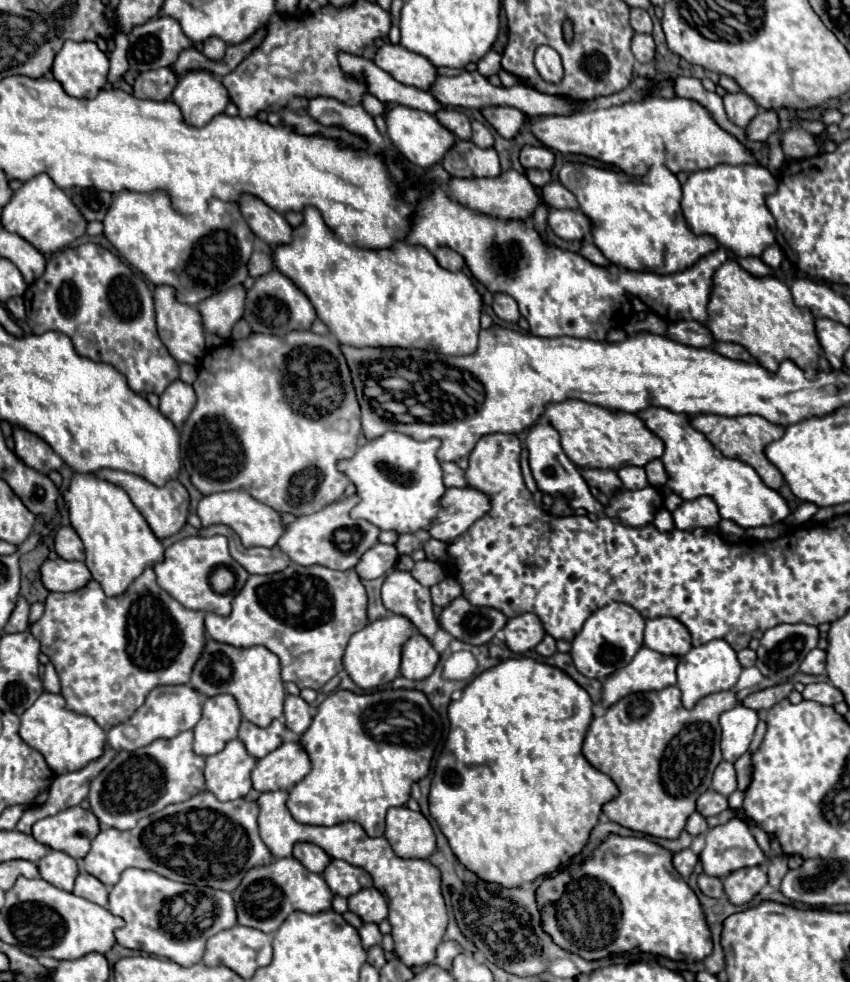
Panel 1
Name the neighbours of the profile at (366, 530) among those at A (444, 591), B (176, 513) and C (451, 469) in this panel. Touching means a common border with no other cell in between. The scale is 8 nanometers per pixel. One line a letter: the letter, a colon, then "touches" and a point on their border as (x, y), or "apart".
A: apart
B: apart
C: apart

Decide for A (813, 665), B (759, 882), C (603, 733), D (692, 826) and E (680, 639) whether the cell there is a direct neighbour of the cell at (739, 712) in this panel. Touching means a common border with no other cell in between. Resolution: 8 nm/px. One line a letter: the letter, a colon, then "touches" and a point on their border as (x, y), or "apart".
A: apart
B: apart
C: touches (720, 729)
D: apart
E: apart

